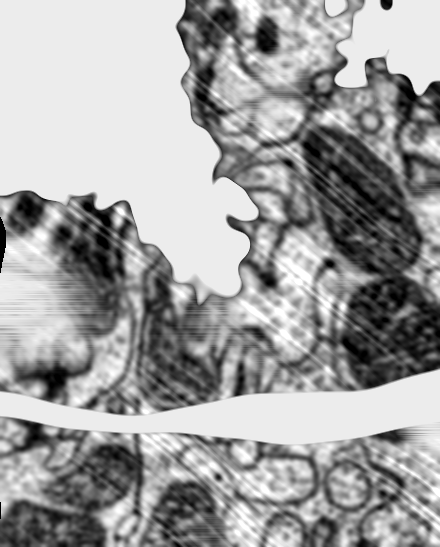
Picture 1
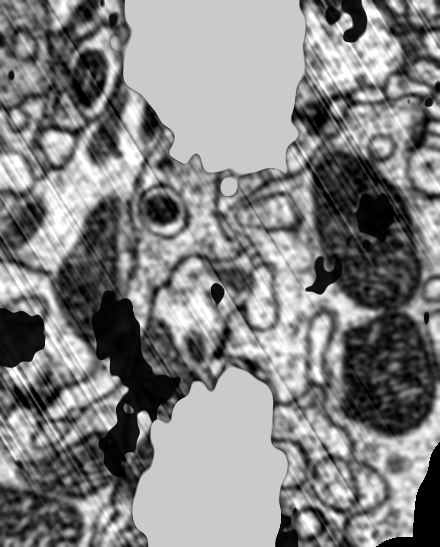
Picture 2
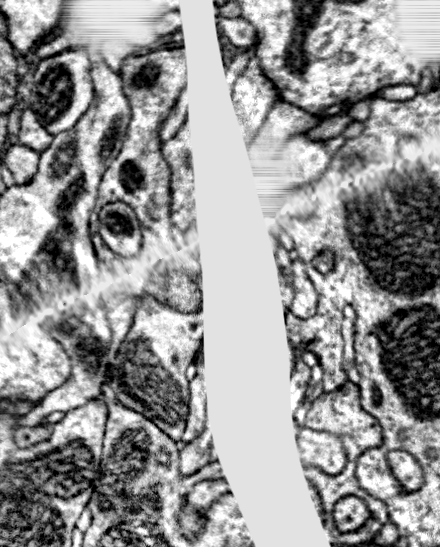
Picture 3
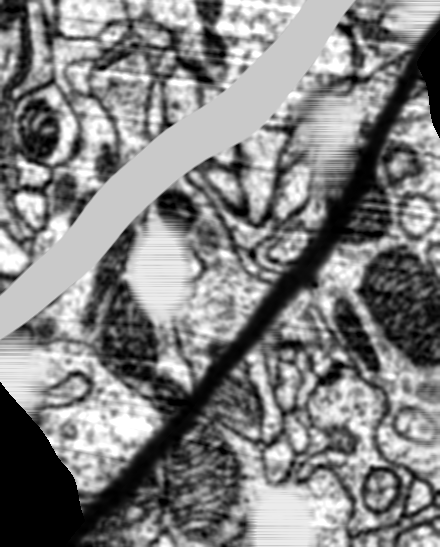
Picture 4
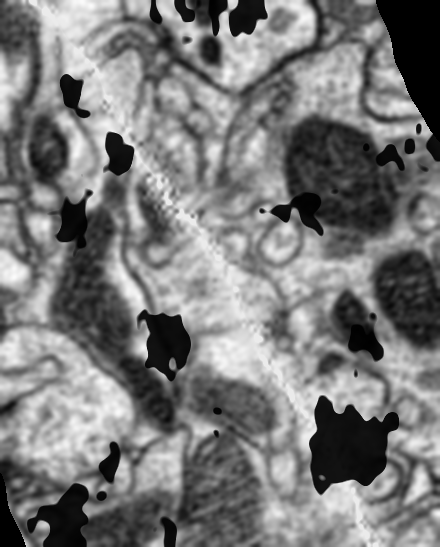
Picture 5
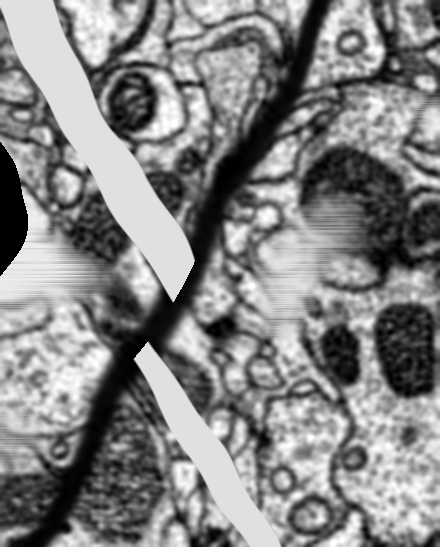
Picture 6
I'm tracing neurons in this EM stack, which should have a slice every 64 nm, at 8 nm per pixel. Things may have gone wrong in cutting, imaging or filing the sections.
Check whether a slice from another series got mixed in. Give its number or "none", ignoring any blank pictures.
none

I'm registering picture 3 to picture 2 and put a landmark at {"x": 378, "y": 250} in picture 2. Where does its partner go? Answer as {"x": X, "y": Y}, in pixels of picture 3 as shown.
{"x": 406, "y": 241}

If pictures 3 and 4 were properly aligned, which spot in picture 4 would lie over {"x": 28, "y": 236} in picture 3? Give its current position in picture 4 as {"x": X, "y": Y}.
{"x": 92, "y": 296}

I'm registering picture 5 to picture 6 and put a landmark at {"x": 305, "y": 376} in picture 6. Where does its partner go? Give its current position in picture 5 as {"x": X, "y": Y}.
{"x": 327, "y": 354}

